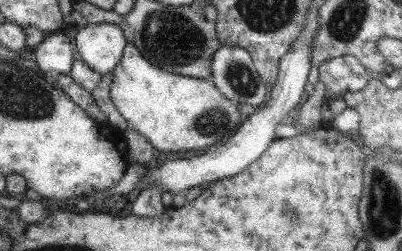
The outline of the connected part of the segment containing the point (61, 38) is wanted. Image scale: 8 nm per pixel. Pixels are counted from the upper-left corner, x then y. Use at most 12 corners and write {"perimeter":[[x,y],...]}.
{"perimeter":[[49,32],[32,51],[40,70],[68,75],[72,48]]}

